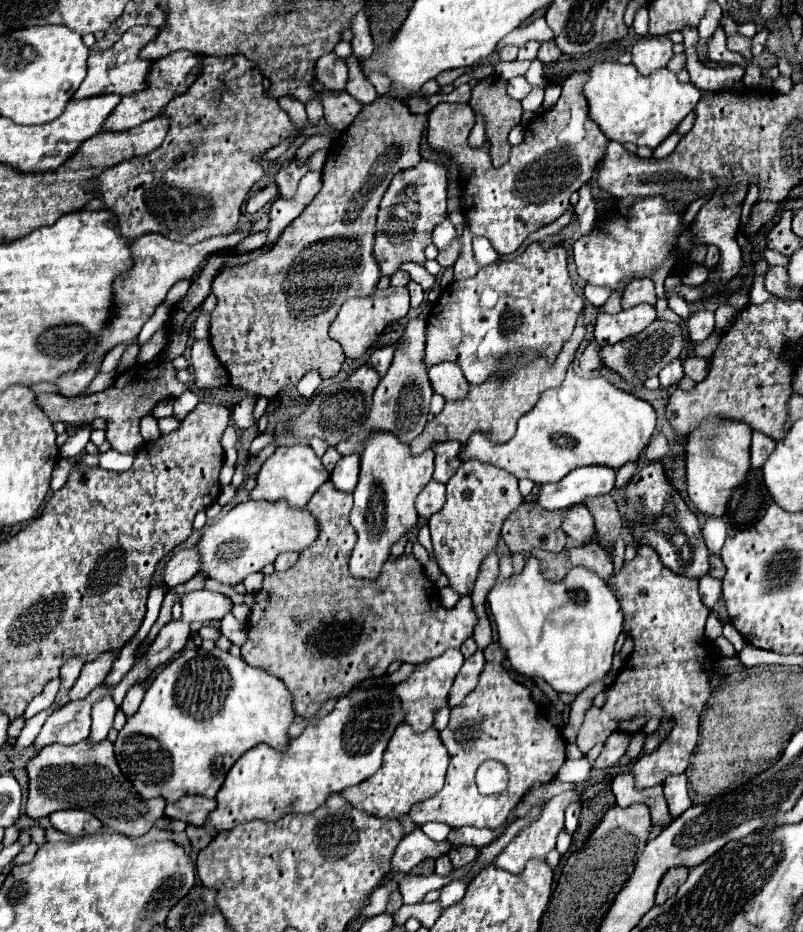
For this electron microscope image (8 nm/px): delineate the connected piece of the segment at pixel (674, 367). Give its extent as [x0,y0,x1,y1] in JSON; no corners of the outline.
[659,360,683,388]

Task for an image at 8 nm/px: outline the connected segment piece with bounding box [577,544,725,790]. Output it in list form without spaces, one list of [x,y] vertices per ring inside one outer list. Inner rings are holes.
[[[639,544],[635,558],[611,578],[609,586],[623,608],[623,632],[633,640],[633,652],[613,686],[607,688],[605,704],[599,710],[591,706],[585,712],[577,746],[587,756],[595,744],[605,742],[613,732],[633,734],[651,718],[675,718],[675,726],[669,738],[661,742],[659,750],[639,758],[633,766],[635,788],[643,790],[663,784],[671,774],[685,772],[689,756],[697,744],[701,710],[725,676],[719,676],[713,670],[717,652],[713,644],[705,642],[703,628],[709,610],[699,598],[697,580],[669,572],[669,568],[659,562],[653,548]]]

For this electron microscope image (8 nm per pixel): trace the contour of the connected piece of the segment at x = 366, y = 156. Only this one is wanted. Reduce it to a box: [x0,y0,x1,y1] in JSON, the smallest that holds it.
[209,94,427,398]

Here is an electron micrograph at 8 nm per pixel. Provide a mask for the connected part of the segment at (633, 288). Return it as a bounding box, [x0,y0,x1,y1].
[621,278,657,310]

